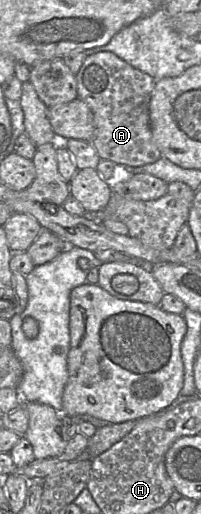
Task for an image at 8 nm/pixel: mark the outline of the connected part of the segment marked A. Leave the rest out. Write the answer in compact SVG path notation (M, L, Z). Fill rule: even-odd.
M102 51L86 57L76 74L76 80L78 98L85 102L93 113L95 131L90 143L101 159L125 167L142 167L162 157L154 143L150 127L149 105L156 82L151 76L132 67L114 53Z

